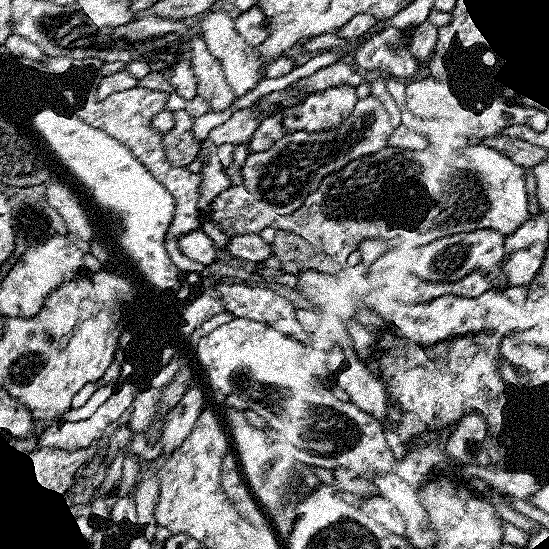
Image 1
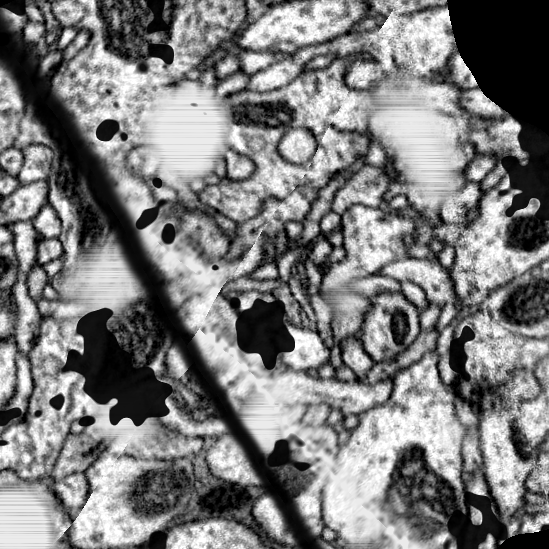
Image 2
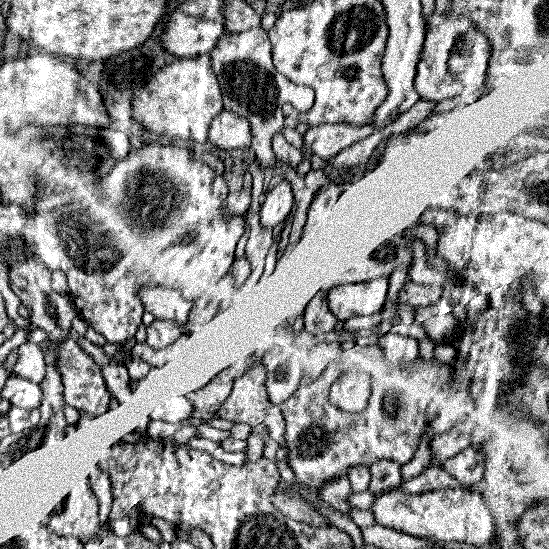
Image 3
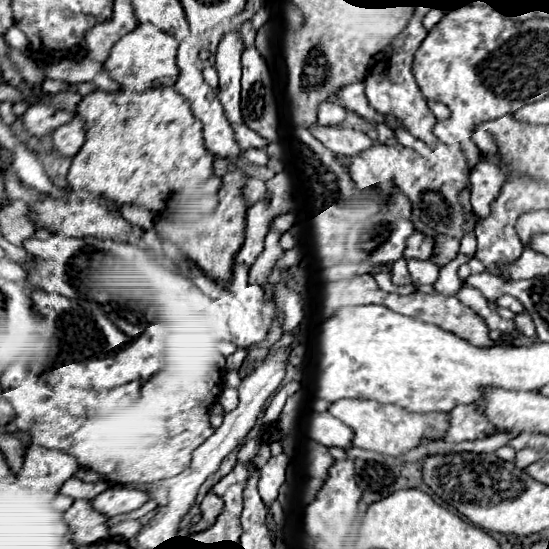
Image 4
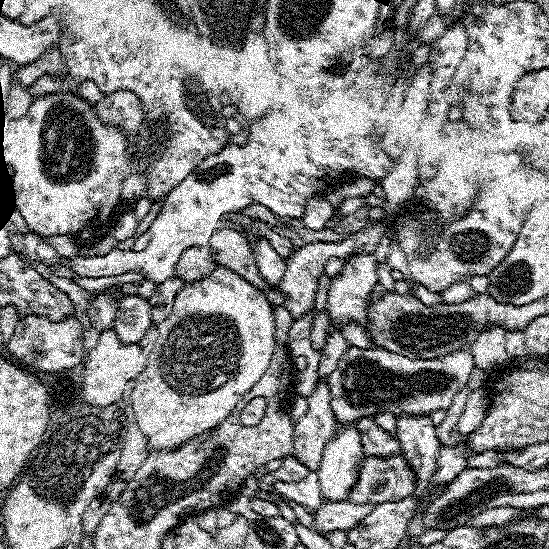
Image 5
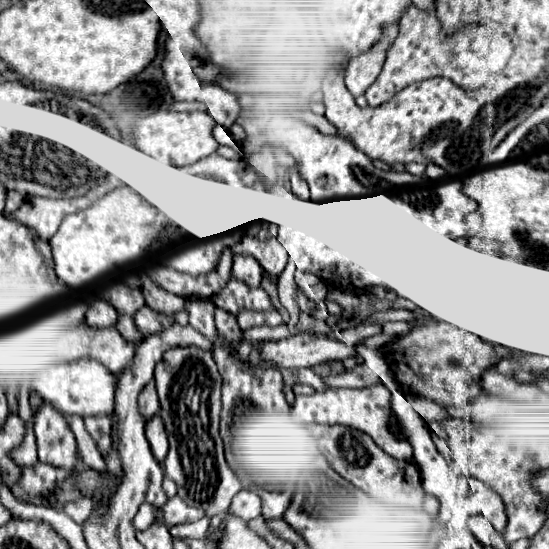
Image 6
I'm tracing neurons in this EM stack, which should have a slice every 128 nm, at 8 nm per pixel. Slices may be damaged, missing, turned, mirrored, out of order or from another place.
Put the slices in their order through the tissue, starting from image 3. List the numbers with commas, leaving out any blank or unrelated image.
3, 2, 5, 6, 1, 4

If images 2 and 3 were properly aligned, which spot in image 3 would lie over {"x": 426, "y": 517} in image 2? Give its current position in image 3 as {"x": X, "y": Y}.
{"x": 352, "y": 14}

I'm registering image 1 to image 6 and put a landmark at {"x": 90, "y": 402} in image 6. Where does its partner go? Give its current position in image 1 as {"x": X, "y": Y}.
{"x": 261, "y": 74}

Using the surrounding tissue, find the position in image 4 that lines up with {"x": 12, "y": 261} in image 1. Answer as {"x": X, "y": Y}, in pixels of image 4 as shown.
{"x": 349, "y": 509}

